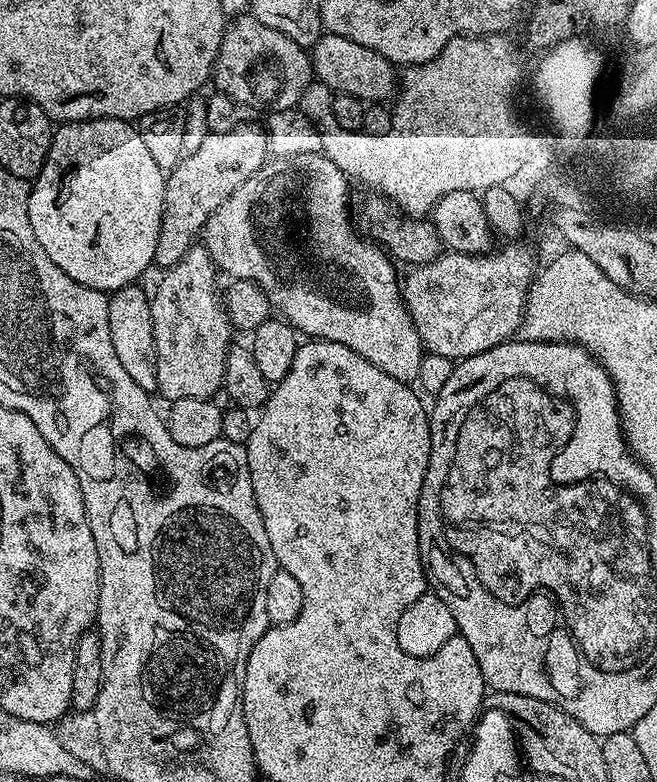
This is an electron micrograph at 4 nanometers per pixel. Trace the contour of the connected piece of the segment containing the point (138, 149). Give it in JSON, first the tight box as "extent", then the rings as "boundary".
{"extent":[28,120,166,294],"boundary":[[[73,120],[64,122],[53,131],[50,150],[46,154],[46,162],[35,180],[31,181],[28,193],[28,213],[30,214],[30,226],[34,226],[34,238],[46,254],[50,254],[50,262],[58,266],[74,282],[78,282],[87,288],[93,288],[105,294],[117,292],[119,288],[130,288],[137,283],[136,280],[149,267],[153,267],[156,259],[156,247],[158,246],[158,234],[162,226],[162,210],[164,209],[164,186],[166,173],[160,169],[158,162],[154,162],[150,155],[150,149],[142,142],[138,130],[126,120]]]}

